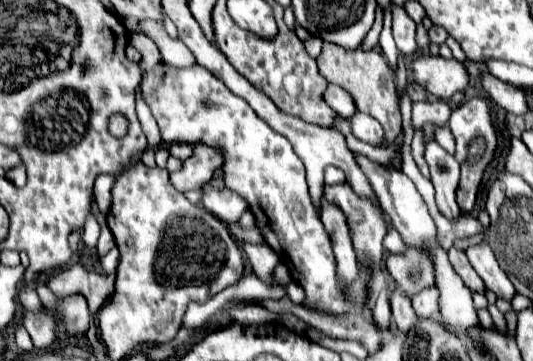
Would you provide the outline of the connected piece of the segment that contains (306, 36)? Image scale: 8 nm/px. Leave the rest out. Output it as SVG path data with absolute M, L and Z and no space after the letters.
M297 26L295 28L295 34L303 40L303 44L305 44L305 50L313 56L313 58L317 58L319 54L321 54L321 48L323 48L323 40L321 38L315 38L315 36L311 36L309 32L305 32L305 30L301 30L301 26Z

